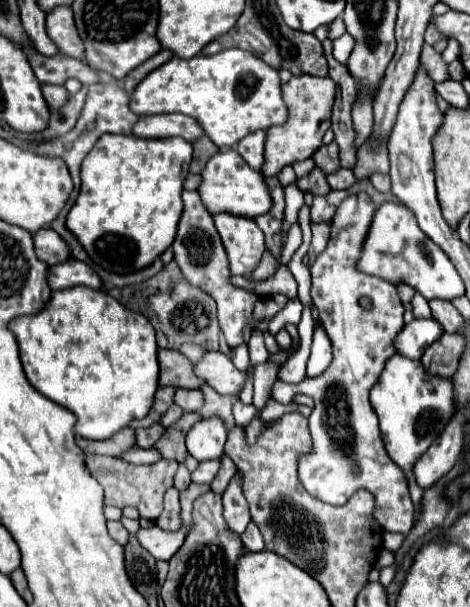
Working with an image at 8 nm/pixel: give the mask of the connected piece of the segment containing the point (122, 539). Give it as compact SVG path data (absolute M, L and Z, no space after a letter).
M107 521L107 527L109 527L109 535L111 535L117 543L127 545L127 541L129 541L129 533L127 533L127 529L123 527L121 521Z

